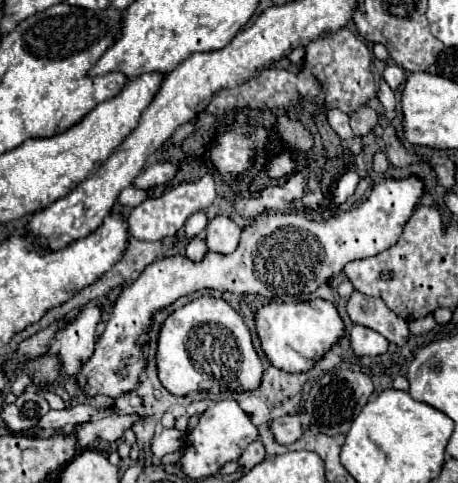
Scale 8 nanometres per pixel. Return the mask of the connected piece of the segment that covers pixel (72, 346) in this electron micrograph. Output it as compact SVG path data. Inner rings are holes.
M90 305L82 307L76 313L76 317L62 329L60 359L62 359L62 369L68 375L76 375L82 363L92 357L100 321L102 321L100 305Z

